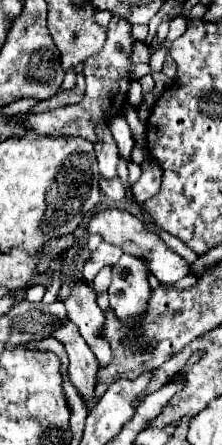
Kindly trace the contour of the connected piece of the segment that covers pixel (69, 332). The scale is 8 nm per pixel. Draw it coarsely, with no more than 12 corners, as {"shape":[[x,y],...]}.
{"shape":[[63,323],[53,333],[67,349],[69,381],[83,401],[93,399],[97,357],[77,327]]}

